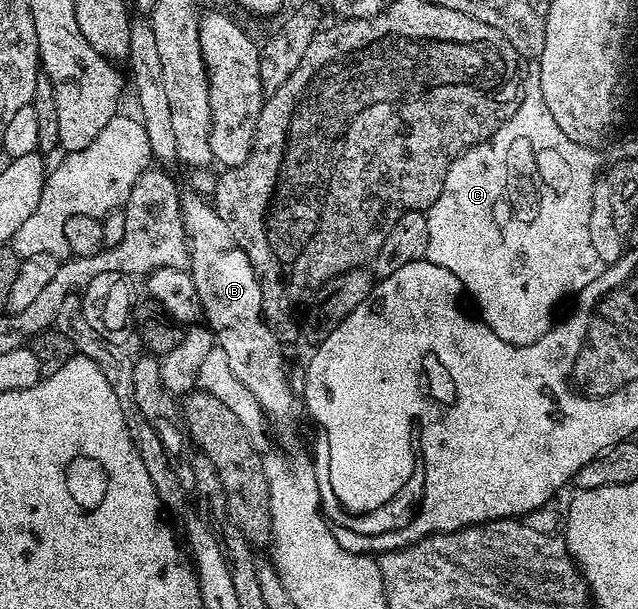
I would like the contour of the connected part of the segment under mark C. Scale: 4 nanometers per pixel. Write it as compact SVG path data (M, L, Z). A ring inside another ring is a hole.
M531 63L525 69L525 76L521 81L521 96L517 111L509 120L499 128L495 134L487 141L483 141L473 148L467 149L460 157L455 158L455 162L449 167L445 175L445 183L441 187L441 195L436 199L431 208L426 210L427 222L429 223L429 247L427 248L426 260L437 263L437 267L445 267L457 275L457 279L464 287L466 296L475 300L478 316L489 326L505 343L514 345L532 345L541 335L545 335L551 330L553 318L556 316L555 308L559 305L562 297L570 298L577 295L597 275L601 275L605 268L604 261L598 258L596 250L589 243L589 213L590 204L593 202L593 189L599 173L599 152L598 148L590 145L578 145L557 127L553 120L553 115L549 115L549 107L545 107L545 95L541 95L541 79L539 78L538 64Z

